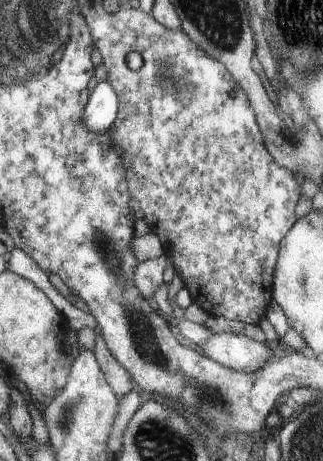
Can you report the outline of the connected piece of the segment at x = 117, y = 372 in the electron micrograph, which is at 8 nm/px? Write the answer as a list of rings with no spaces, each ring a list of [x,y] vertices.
[[[102,337],[95,338],[94,355],[103,369],[103,373],[107,375],[107,382],[111,385],[111,389],[116,391],[118,398],[122,398],[128,391],[134,388],[131,376],[112,356]]]

